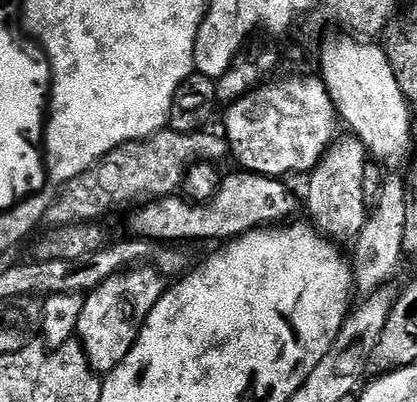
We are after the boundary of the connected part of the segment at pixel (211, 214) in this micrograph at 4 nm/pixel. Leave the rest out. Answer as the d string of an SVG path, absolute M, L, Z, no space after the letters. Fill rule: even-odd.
M241 168L238 174L226 173L215 196L206 202L194 202L184 196L154 198L138 205L129 218L129 230L134 239L148 240L150 243L177 244L182 238L189 242L194 238L201 242L204 238L237 238L259 226L271 226L292 219L299 206L299 198L289 194L286 184L280 178L268 178L266 174L250 174Z

